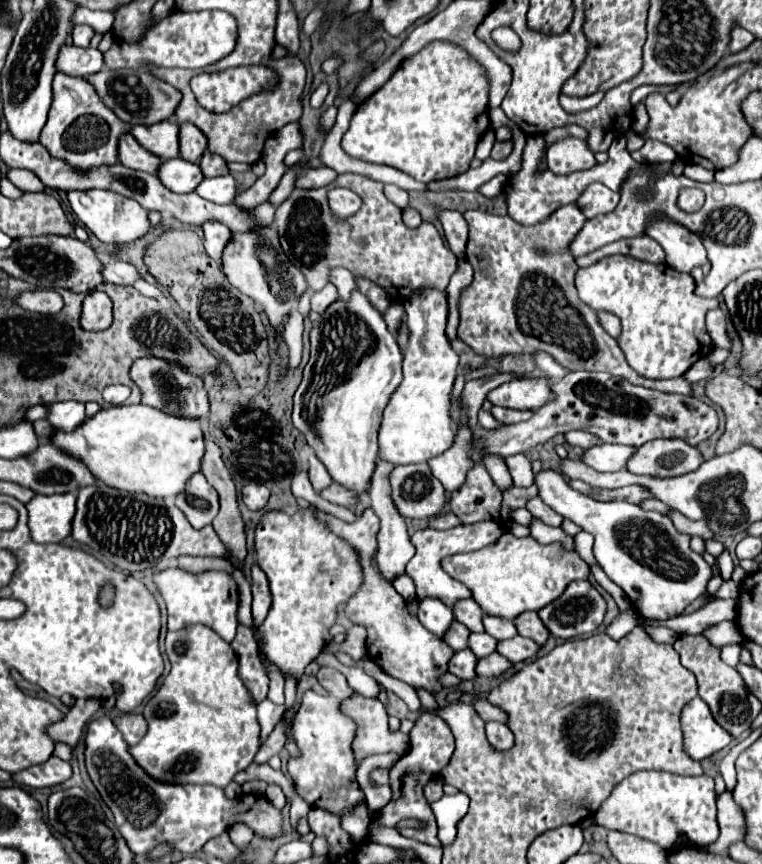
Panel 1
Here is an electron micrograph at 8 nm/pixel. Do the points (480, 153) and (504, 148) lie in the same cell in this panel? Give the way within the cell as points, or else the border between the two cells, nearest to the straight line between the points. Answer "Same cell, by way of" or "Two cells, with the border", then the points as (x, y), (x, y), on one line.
Two cells, with the border (490, 160), (492, 148), (494, 148), (494, 144), (497, 141)

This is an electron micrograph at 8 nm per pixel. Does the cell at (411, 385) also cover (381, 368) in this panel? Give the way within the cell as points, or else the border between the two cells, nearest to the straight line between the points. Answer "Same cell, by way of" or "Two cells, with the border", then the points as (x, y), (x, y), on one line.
Two cells, with the border (379, 457), (378, 434), (383, 413), (392, 394), (398, 389), (403, 380), (403, 351)

